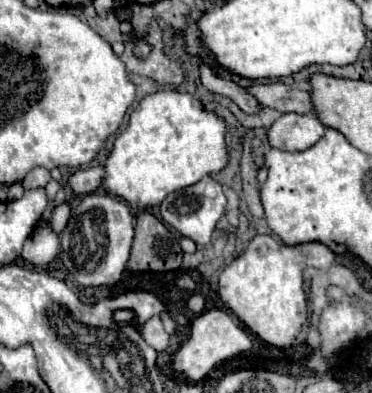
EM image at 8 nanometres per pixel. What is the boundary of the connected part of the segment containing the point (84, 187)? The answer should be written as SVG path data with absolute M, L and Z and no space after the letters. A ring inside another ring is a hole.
M90 167L90 169L82 169L82 171L76 171L72 177L70 177L70 187L74 193L78 195L86 195L86 193L94 193L102 181L104 181L104 167Z

